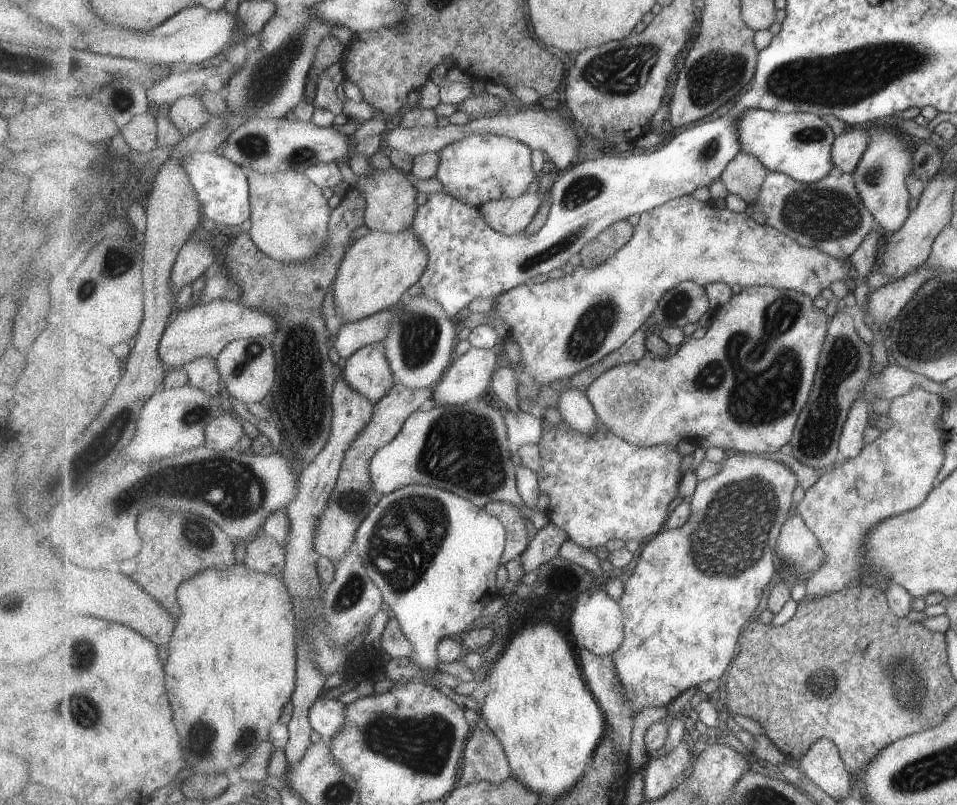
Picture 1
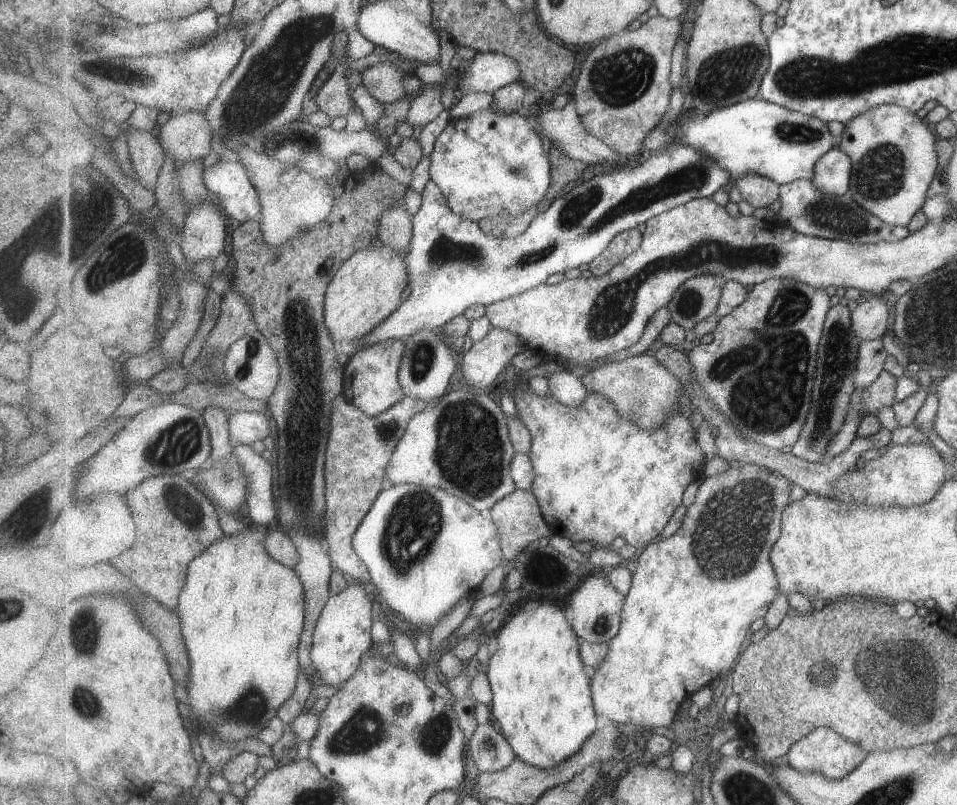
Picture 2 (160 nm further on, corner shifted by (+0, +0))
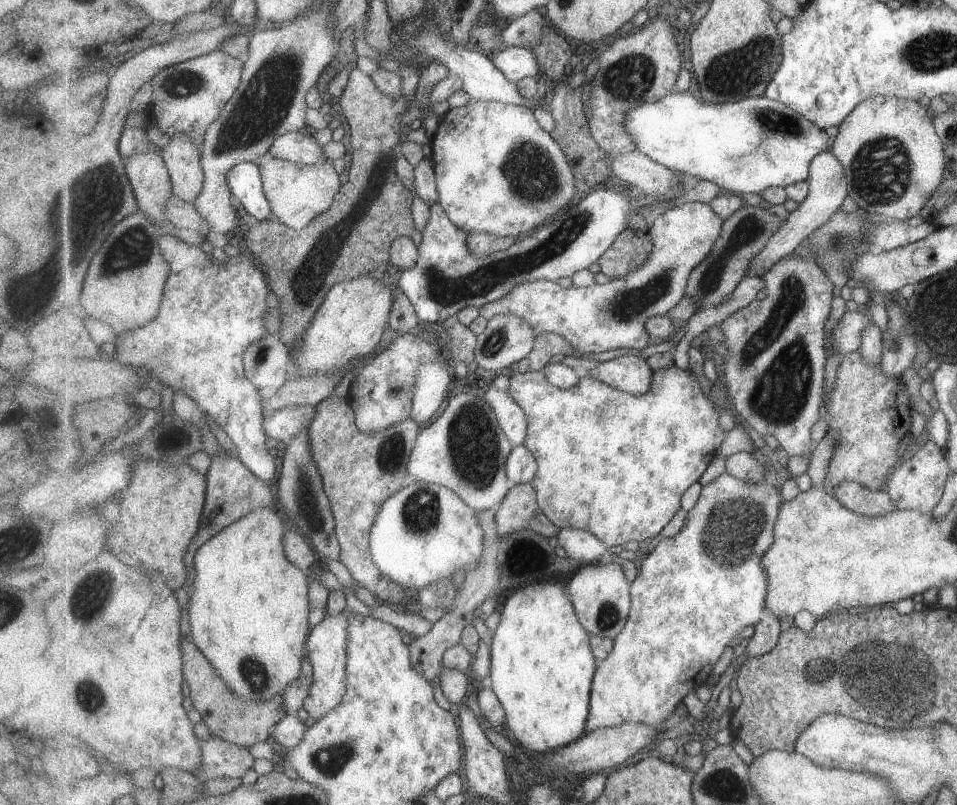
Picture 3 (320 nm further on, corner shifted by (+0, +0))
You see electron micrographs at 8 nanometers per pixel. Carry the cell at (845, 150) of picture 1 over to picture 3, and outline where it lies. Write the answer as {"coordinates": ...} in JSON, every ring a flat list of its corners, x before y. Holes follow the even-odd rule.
{"coordinates":[[831,148,820,152,813,159,808,181,810,182,809,196,800,203,797,210,789,214,783,228,771,237,769,244,750,262,747,272,750,277,765,275,778,260,795,252,814,230,830,221,830,218,843,206,845,198,850,196,846,168]]}

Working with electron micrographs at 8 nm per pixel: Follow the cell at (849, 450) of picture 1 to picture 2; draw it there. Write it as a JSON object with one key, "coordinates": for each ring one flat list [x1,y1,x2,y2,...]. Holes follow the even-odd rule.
{"coordinates":[[881,339,862,341,855,379,857,388,869,386,877,378,877,375,883,371,886,356]]}

